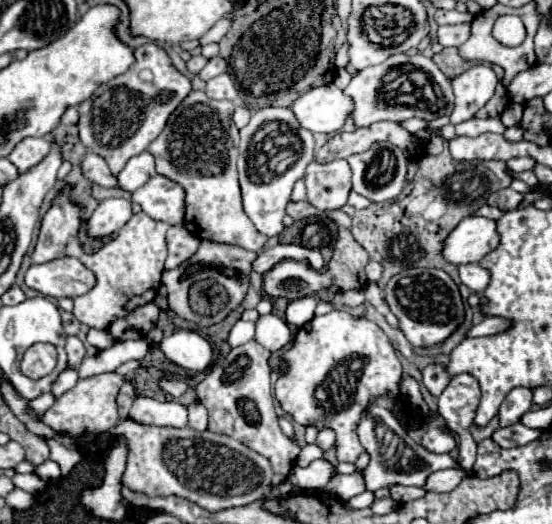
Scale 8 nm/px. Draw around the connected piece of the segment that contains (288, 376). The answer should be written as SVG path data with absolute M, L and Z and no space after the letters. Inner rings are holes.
M333 310L333 312L325 314L325 316L315 316L315 318L313 318L311 322L307 322L303 328L299 328L299 332L297 332L297 336L295 336L295 342L293 342L291 350L285 352L283 360L285 360L285 364L287 364L287 370L285 370L285 372L279 376L279 380L275 382L275 396L277 396L277 400L281 402L281 408L283 408L287 414L291 414L295 422L299 422L299 424L303 424L303 426L313 424L313 426L317 426L317 428L325 428L325 426L327 426L327 428L333 428L335 434L337 434L337 460L339 460L339 462L355 462L355 460L359 458L359 454L363 452L363 446L361 446L361 442L359 442L359 438L357 438L357 422L359 422L359 418L361 418L361 412L367 408L367 404L369 404L371 398L381 396L381 394L397 394L397 392L399 392L401 362L397 360L395 350L393 350L389 338L385 336L385 332L383 332L375 322L367 320L365 316L359 318L359 316L353 316L353 314L345 312L345 310Z

